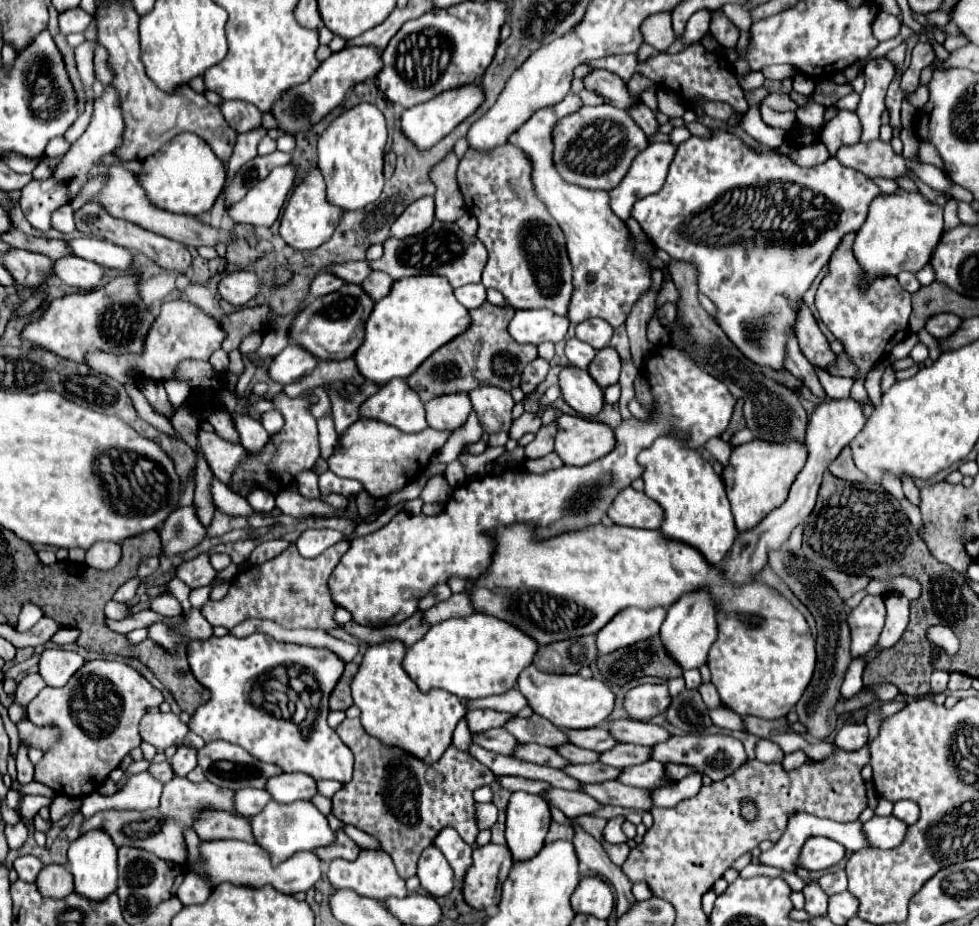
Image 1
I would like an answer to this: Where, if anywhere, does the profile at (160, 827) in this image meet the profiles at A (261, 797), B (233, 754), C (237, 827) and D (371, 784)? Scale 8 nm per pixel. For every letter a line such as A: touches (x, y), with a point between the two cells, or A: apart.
A: touches (232, 802)
B: touches (218, 786)
C: touches (213, 807)
D: apart

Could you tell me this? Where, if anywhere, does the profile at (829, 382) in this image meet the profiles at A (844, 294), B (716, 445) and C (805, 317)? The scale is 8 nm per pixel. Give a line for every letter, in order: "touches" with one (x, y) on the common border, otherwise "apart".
A: touches (851, 386)
B: apart
C: touches (820, 367)

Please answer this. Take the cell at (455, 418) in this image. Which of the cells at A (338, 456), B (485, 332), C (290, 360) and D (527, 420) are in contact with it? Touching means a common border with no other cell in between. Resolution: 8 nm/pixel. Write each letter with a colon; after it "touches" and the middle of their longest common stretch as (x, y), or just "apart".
A: touches (438, 429)
B: touches (446, 394)
C: apart
D: apart

